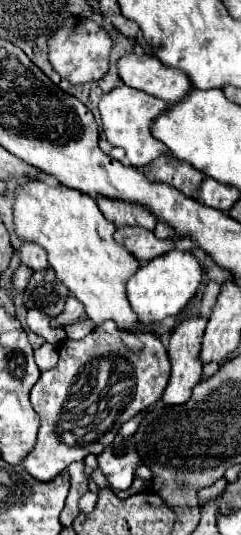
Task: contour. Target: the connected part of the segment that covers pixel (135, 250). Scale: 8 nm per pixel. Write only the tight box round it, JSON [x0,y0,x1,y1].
[115,228,173,262]

